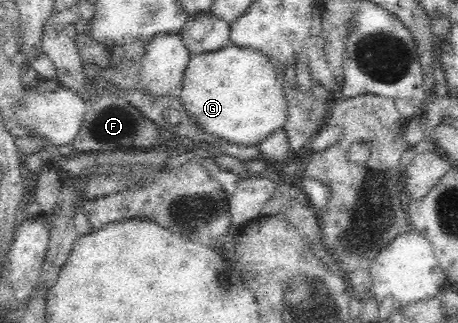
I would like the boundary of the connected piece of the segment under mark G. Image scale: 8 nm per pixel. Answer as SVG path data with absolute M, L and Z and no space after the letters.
M234 44L215 52L192 55L181 82L180 96L186 114L206 133L230 144L258 145L276 129L285 125L288 101L284 83L262 52L234 48Z

